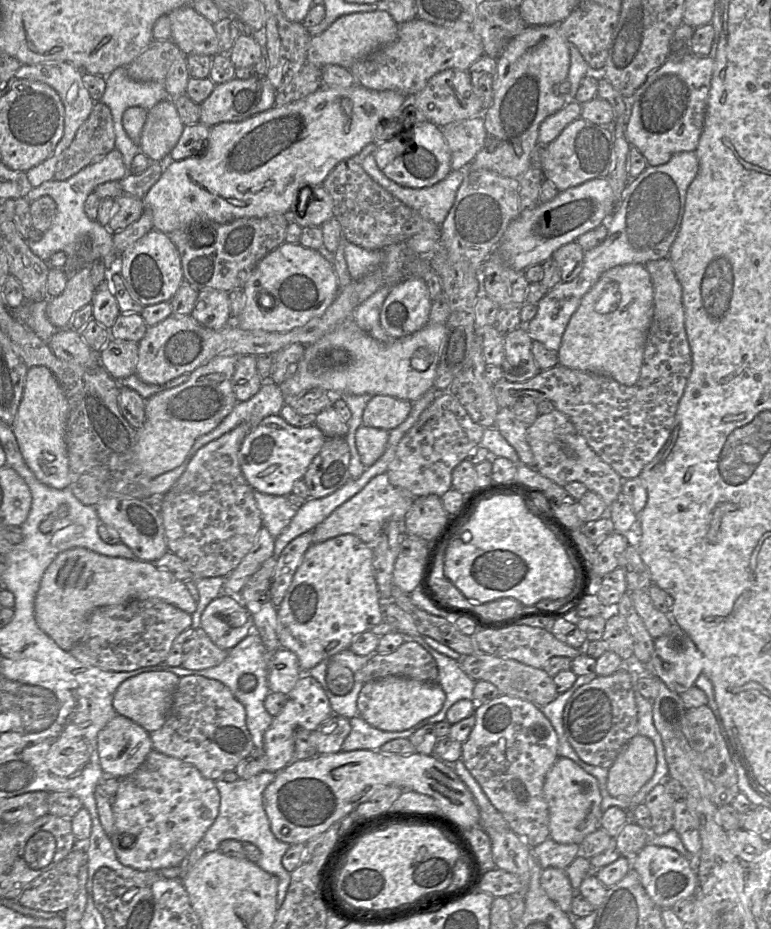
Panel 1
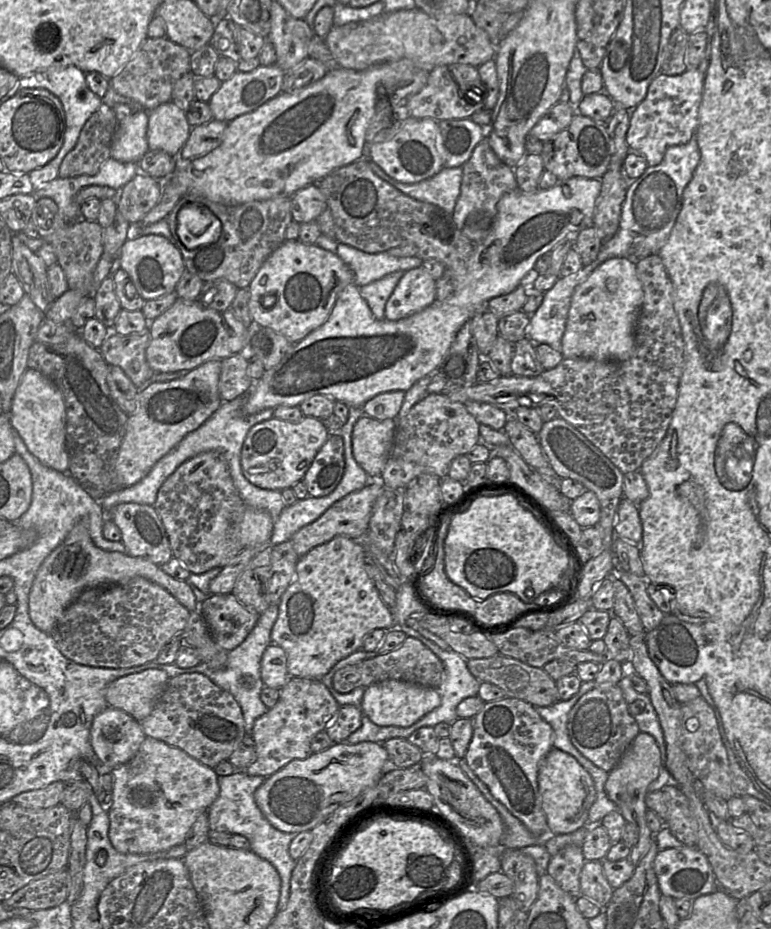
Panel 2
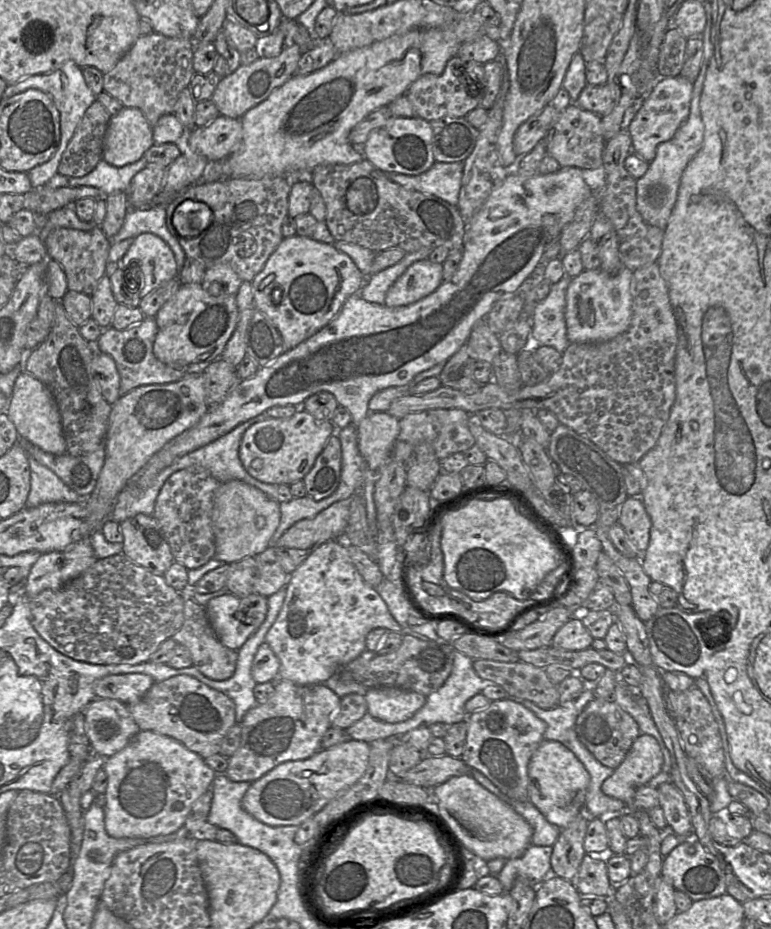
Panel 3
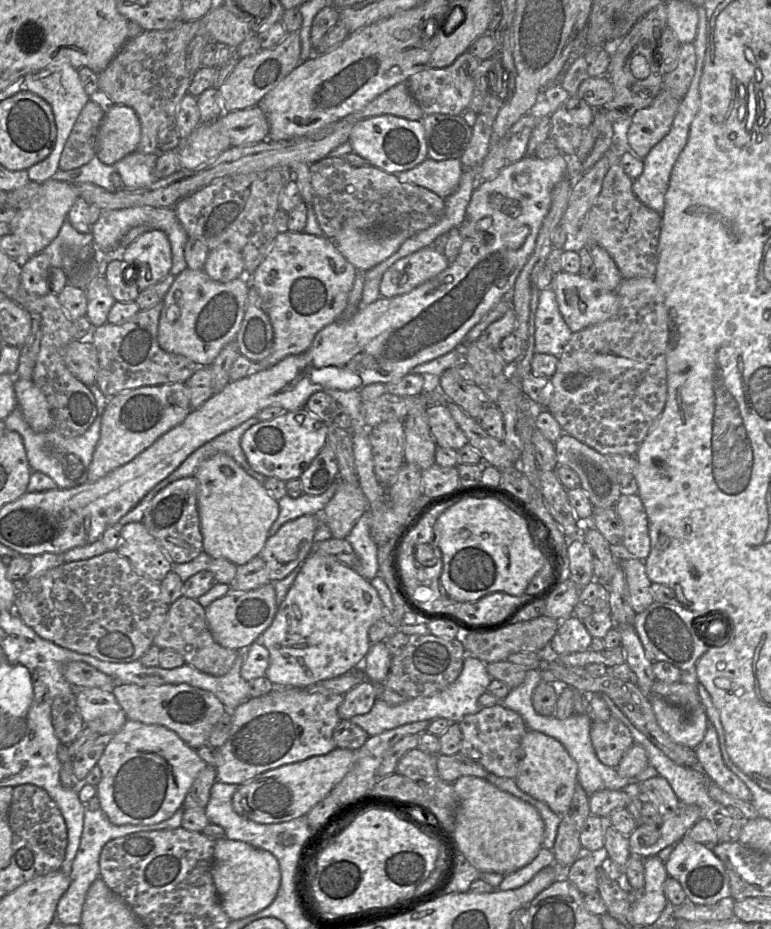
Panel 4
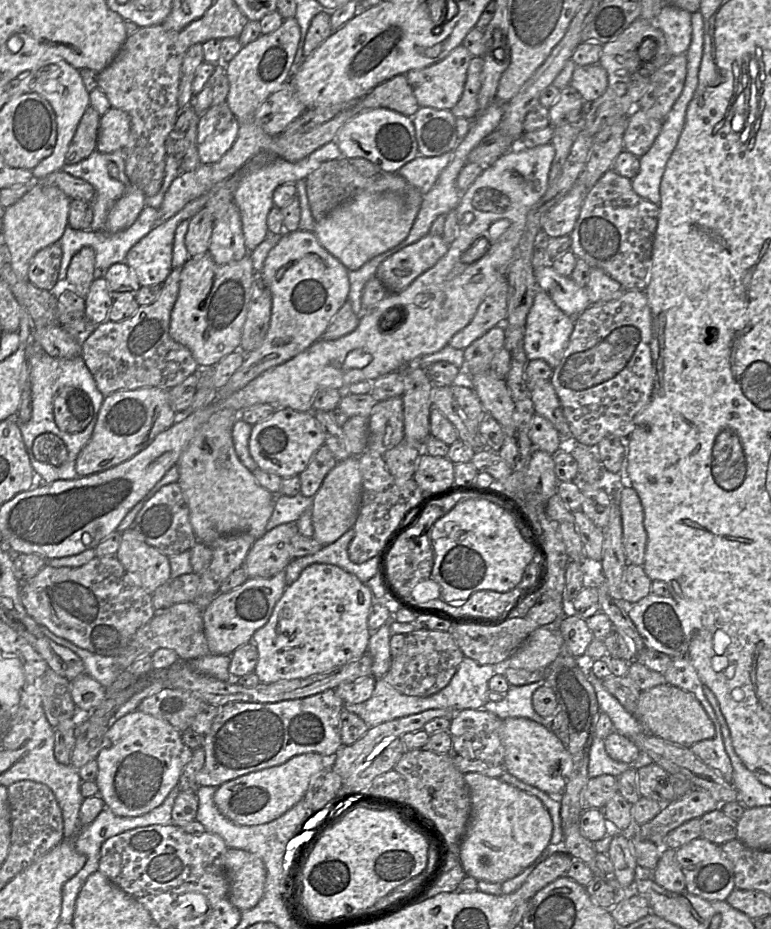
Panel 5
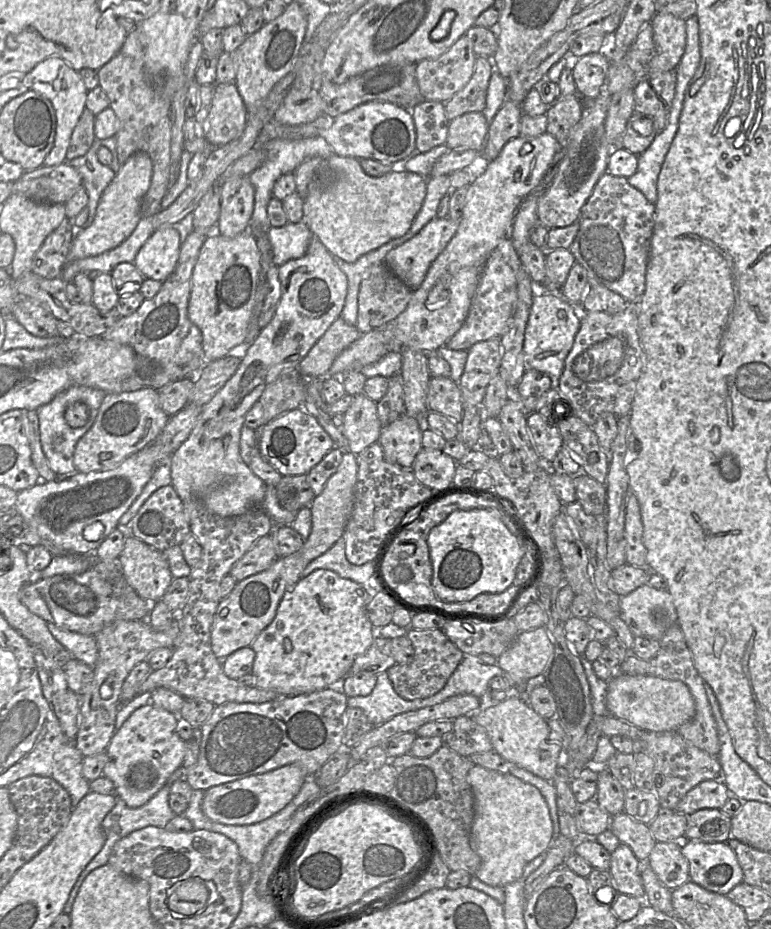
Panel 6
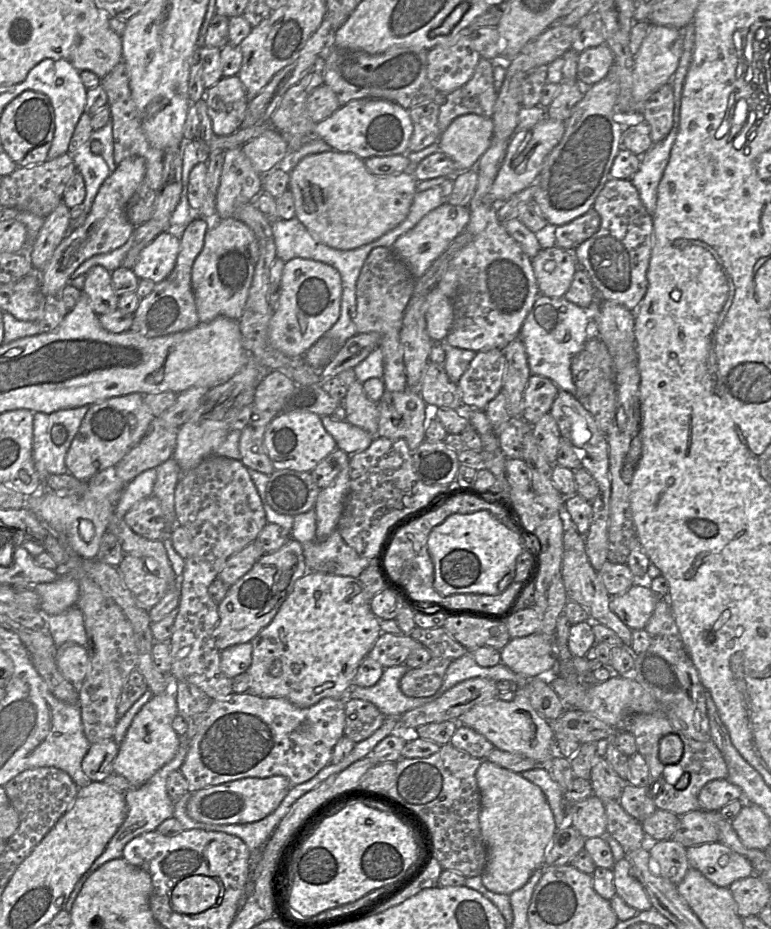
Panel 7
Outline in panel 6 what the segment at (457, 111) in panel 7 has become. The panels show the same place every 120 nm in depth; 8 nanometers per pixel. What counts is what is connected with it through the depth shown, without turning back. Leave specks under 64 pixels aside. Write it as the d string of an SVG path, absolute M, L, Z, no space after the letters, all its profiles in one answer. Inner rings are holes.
M477 56L474 73L467 85L444 103L447 119L472 112L483 112L490 78L494 72L491 57Z

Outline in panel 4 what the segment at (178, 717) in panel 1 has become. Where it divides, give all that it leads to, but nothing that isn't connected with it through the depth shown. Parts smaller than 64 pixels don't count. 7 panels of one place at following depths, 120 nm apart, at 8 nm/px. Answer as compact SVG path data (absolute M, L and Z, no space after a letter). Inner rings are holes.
M134 684L112 689L127 719L144 724L161 725L174 732L191 748L197 750L209 744L213 727L223 717L226 708L211 692L188 684L165 684L141 687Z

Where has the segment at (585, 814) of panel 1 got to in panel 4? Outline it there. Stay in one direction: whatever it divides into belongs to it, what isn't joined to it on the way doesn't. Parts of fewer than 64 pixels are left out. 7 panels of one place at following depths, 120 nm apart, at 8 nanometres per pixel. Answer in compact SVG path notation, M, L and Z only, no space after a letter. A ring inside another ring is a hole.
M528 729L521 741L521 760L514 781L519 789L545 803L554 813L563 816L570 808L577 785L578 767L564 746L556 739Z

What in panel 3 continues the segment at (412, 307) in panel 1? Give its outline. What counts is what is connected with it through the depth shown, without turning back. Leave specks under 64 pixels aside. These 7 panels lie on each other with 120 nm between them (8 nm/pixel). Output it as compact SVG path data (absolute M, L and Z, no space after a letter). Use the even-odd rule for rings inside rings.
M428 259L412 263L389 287L385 297L388 307L414 303L435 291L443 281L443 265Z

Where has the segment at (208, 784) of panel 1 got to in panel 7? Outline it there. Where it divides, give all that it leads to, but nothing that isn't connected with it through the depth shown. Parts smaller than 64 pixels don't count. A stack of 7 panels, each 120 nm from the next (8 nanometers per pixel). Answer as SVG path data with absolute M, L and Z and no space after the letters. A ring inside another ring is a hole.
M171 690L153 695L135 715L122 743L119 744L117 756L112 764L112 773L126 778L132 787L138 787L170 762L177 754L181 740L172 727L177 715L177 703Z

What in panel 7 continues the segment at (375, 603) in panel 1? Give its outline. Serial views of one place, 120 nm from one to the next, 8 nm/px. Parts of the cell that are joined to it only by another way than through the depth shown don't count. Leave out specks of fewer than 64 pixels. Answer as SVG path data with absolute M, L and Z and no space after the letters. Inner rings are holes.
M326 572L305 573L299 578L272 621L251 641L250 676L252 694L262 698L284 698L299 708L324 698L344 698L356 671L380 636L380 619L371 611L371 596L358 578Z

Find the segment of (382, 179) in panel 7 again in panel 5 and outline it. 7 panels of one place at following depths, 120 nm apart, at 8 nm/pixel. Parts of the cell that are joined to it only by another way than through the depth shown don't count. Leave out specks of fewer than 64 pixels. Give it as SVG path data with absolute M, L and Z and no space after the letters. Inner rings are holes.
M414 187L404 192L362 191L316 222L313 230L320 244L349 271L397 246L409 234L420 210L423 193Z

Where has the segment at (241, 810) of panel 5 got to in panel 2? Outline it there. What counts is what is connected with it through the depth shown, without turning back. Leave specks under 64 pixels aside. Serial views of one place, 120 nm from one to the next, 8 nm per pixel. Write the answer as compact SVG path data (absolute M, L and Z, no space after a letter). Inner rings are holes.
M346 742L334 743L329 748L310 754L305 759L292 760L286 764L265 779L255 791L254 799L263 815L277 830L296 834L311 831L339 806L356 798L366 788L376 785L388 766L389 756L382 744L374 742L360 742L354 745Z

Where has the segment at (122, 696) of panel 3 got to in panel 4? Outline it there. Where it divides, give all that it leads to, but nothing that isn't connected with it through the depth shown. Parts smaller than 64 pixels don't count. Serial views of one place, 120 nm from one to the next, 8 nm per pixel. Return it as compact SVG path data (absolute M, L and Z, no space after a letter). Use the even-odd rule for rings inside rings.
M82 661L67 663L63 674L73 688L100 688L111 692L114 688L114 681L111 677Z

